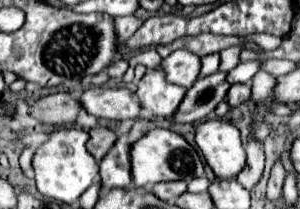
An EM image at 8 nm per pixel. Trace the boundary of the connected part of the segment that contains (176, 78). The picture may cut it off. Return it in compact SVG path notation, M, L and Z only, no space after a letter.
M176 50L168 58L162 60L162 70L166 72L166 80L172 84L180 84L190 88L200 74L200 58L186 50Z

